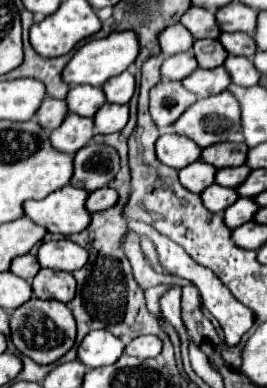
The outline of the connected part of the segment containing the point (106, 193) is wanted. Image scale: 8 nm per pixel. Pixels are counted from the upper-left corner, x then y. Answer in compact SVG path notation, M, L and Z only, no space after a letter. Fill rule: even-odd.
M99 188L95 192L89 194L87 198L87 210L89 212L101 212L101 210L107 210L111 206L115 206L119 200L119 194L113 190L113 188Z

